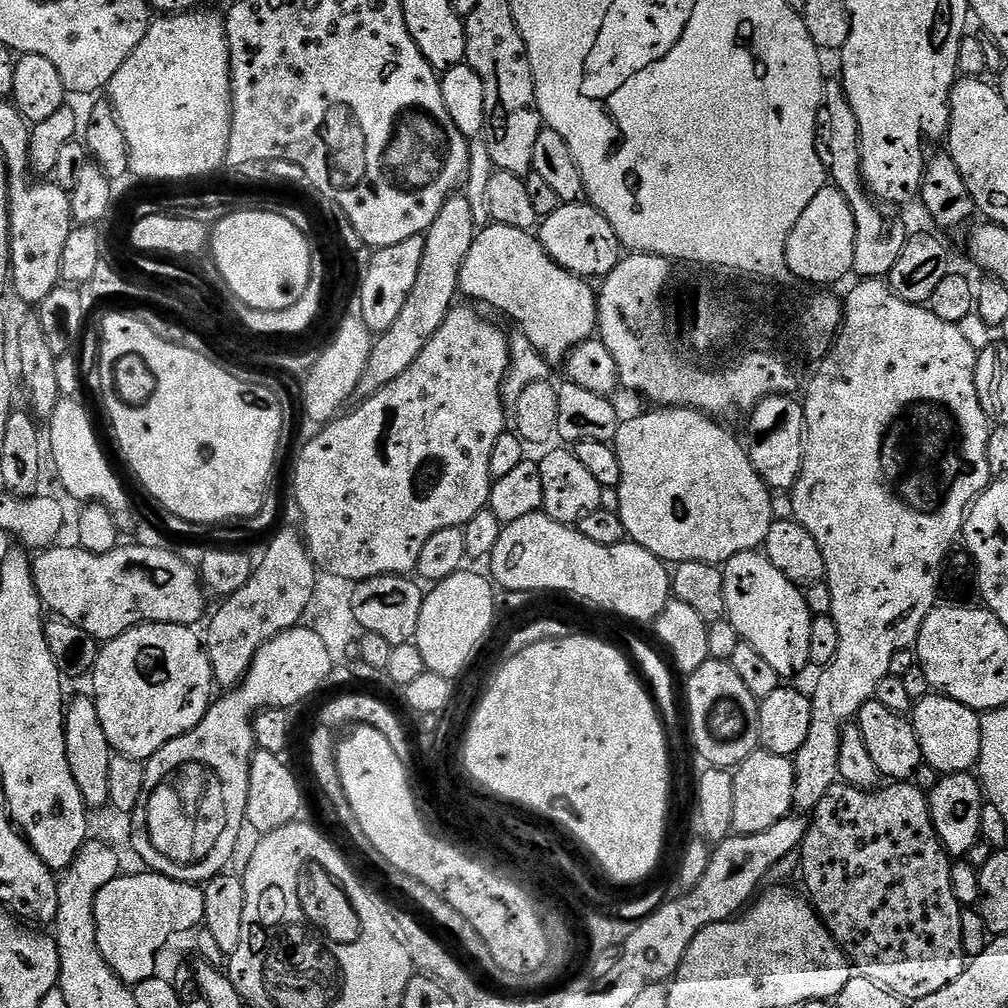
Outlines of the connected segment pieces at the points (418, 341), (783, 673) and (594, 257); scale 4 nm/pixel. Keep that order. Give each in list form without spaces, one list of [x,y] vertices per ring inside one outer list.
[[[453,194],[444,201],[442,210],[438,210],[438,218],[434,218],[427,230],[422,250],[422,266],[418,266],[414,290],[410,290],[410,298],[406,298],[406,306],[402,306],[394,326],[375,337],[366,370],[362,370],[362,378],[356,387],[357,401],[370,399],[378,394],[378,390],[390,386],[394,378],[402,378],[402,374],[406,374],[406,370],[414,366],[414,358],[418,358],[418,354],[426,350],[426,342],[430,342],[430,338],[438,334],[438,326],[446,322],[449,312],[457,303],[460,267],[462,262],[466,262],[466,254],[470,254],[470,246],[478,231],[476,212],[472,209],[471,202],[460,195]]]
[[[763,551],[743,552],[734,554],[722,565],[724,574],[724,593],[726,594],[726,618],[738,630],[743,643],[754,646],[774,670],[778,670],[781,678],[796,676],[804,667],[810,664],[810,626],[812,625],[812,612],[806,606],[804,594],[797,588],[782,570],[774,567],[774,562],[770,562]]]
[[[561,204],[554,214],[543,217],[538,224],[540,245],[554,258],[559,268],[565,268],[576,276],[585,278],[603,278],[614,270],[614,266],[622,258],[622,245],[614,234],[614,226],[602,218],[602,214],[591,204]]]

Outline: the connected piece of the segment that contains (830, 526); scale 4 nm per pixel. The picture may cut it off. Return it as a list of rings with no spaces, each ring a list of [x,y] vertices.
[[[864,278],[856,284],[848,292],[848,301],[843,301],[844,318],[840,321],[840,331],[835,340],[832,341],[831,348],[828,349],[826,355],[819,361],[820,364],[816,368],[816,373],[812,376],[812,381],[808,384],[808,393],[802,396],[804,405],[804,461],[802,462],[802,470],[796,479],[796,485],[790,489],[792,497],[792,505],[794,506],[794,519],[801,524],[806,530],[810,530],[810,538],[814,538],[814,542],[818,542],[818,550],[822,550],[822,562],[826,562],[826,570],[824,575],[826,583],[830,590],[830,598],[832,599],[832,621],[834,626],[838,626],[838,654],[829,662],[823,669],[824,672],[820,676],[820,681],[816,684],[816,689],[810,692],[812,704],[812,717],[810,718],[810,730],[806,737],[806,742],[802,743],[800,749],[794,755],[794,763],[796,766],[796,781],[794,782],[794,800],[792,807],[797,813],[810,814],[818,806],[818,802],[822,802],[822,798],[826,798],[826,790],[830,790],[840,780],[840,771],[838,770],[838,758],[840,757],[840,733],[845,726],[851,725],[853,721],[859,717],[862,706],[867,700],[873,699],[878,690],[878,682],[882,682],[882,678],[889,676],[890,662],[894,659],[894,654],[899,651],[906,651],[915,645],[918,634],[922,630],[922,622],[926,622],[926,618],[932,613],[933,608],[937,607],[936,591],[940,588],[940,580],[942,584],[942,569],[945,567],[944,559],[948,556],[948,551],[961,539],[964,531],[964,518],[969,508],[976,501],[976,498],[987,490],[992,475],[990,474],[990,465],[986,463],[986,442],[990,431],[990,421],[986,413],[982,410],[982,402],[978,402],[978,390],[976,389],[976,358],[977,352],[974,346],[970,346],[970,342],[966,342],[966,338],[962,335],[962,330],[959,324],[951,324],[950,322],[942,322],[942,318],[938,318],[938,314],[934,314],[927,306],[923,304],[911,304],[902,298],[898,298],[898,294],[892,288],[892,285],[880,278]]]

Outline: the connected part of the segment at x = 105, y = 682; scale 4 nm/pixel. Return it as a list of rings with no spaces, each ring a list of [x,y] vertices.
[[[140,624],[101,647],[90,673],[90,695],[98,706],[98,719],[113,753],[147,762],[166,742],[174,742],[174,738],[194,730],[208,713],[214,699],[212,667],[205,641],[192,632],[195,631],[186,624]]]

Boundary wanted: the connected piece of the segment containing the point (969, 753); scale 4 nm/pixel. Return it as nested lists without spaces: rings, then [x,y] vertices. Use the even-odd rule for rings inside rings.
[[[929,694],[915,701],[910,713],[910,723],[920,743],[923,763],[934,766],[942,774],[949,772],[972,772],[980,763],[980,747],[983,734],[980,732],[981,713],[954,702],[954,698]]]

